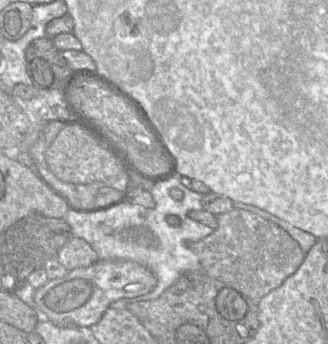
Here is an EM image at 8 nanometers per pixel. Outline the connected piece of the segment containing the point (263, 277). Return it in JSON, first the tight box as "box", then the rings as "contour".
{"box":[188,208,306,301],"contour":[[[232,208],[217,216],[218,227],[205,238],[188,243],[200,260],[202,271],[259,301],[294,274],[306,254],[281,227],[247,210]]]}

